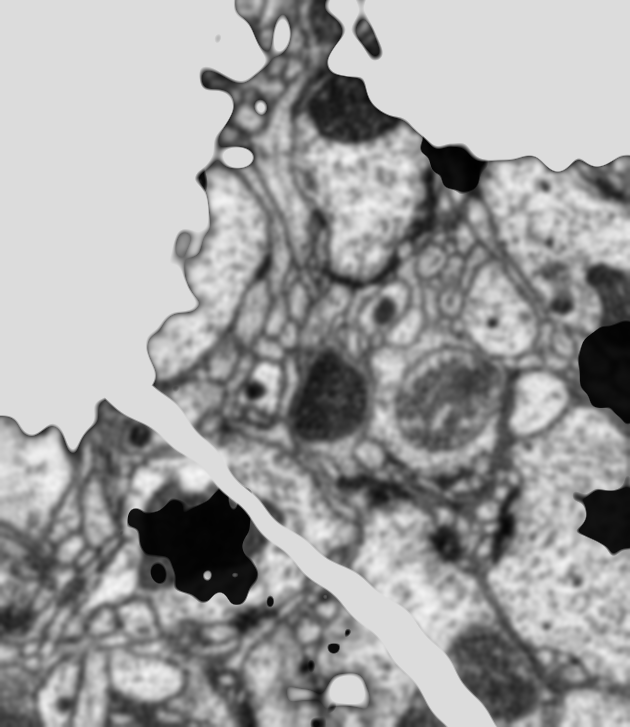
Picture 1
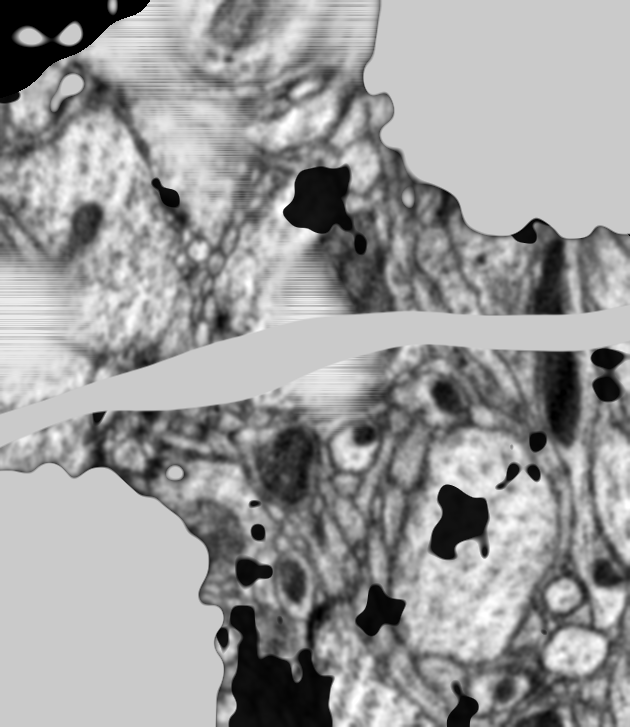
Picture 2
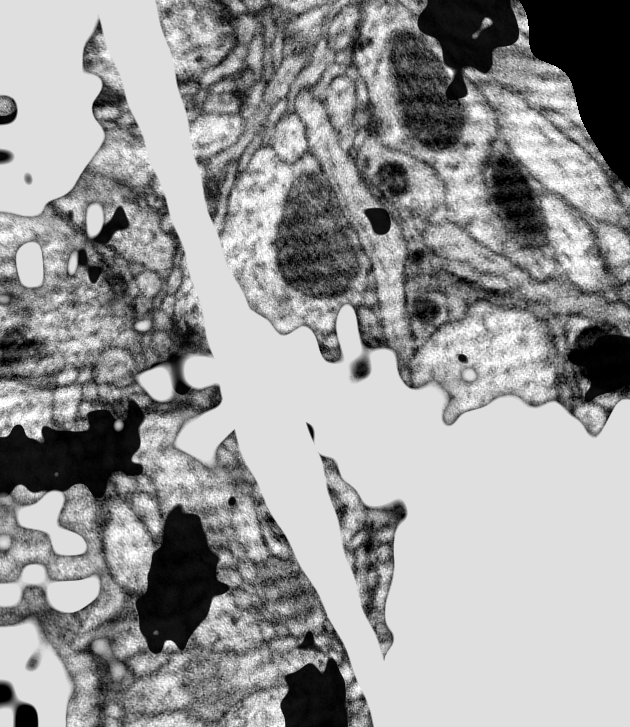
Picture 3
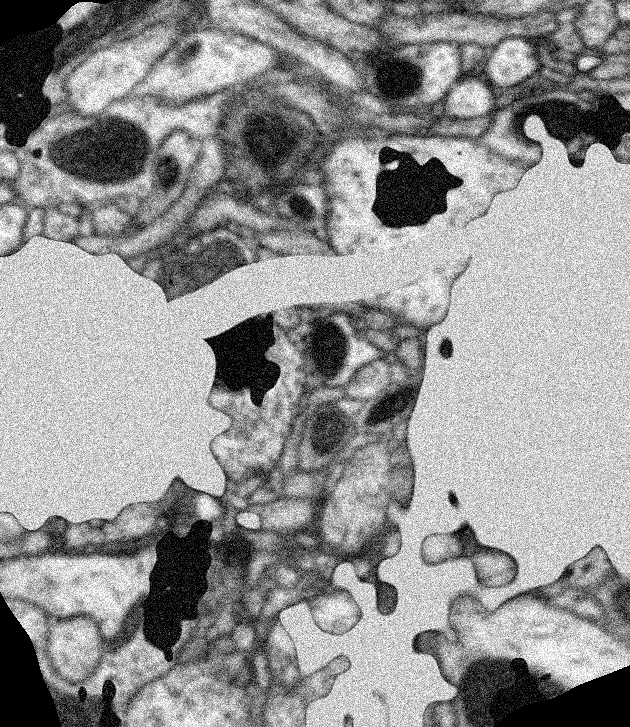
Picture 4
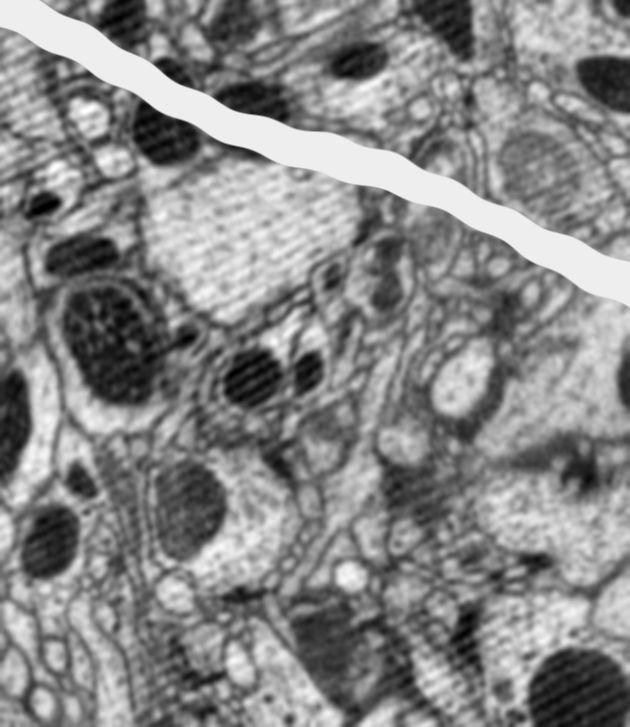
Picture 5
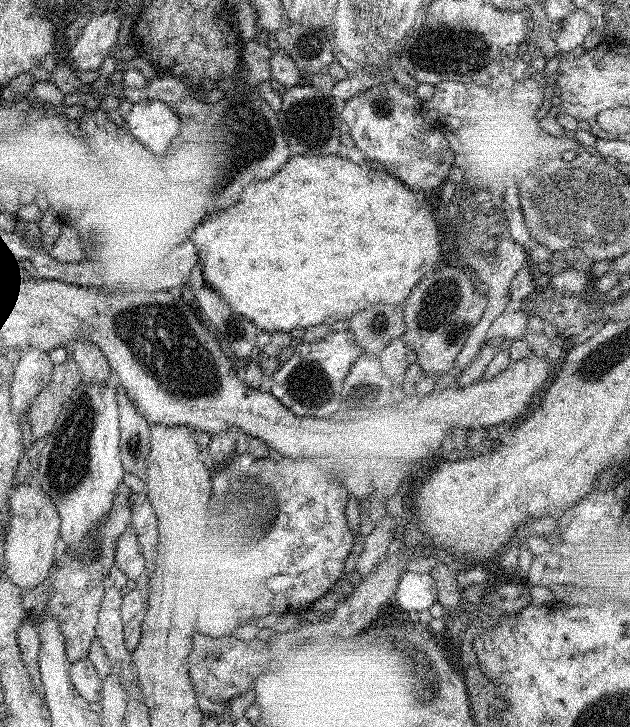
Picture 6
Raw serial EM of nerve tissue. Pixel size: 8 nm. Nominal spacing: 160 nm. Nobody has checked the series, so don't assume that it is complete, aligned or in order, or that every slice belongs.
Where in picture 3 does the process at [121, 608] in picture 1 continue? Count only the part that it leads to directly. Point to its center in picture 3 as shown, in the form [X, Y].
[289, 139]

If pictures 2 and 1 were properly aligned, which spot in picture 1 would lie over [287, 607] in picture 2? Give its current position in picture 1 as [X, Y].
[407, 298]

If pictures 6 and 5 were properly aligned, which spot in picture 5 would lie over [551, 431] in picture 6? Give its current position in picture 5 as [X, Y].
[484, 438]

